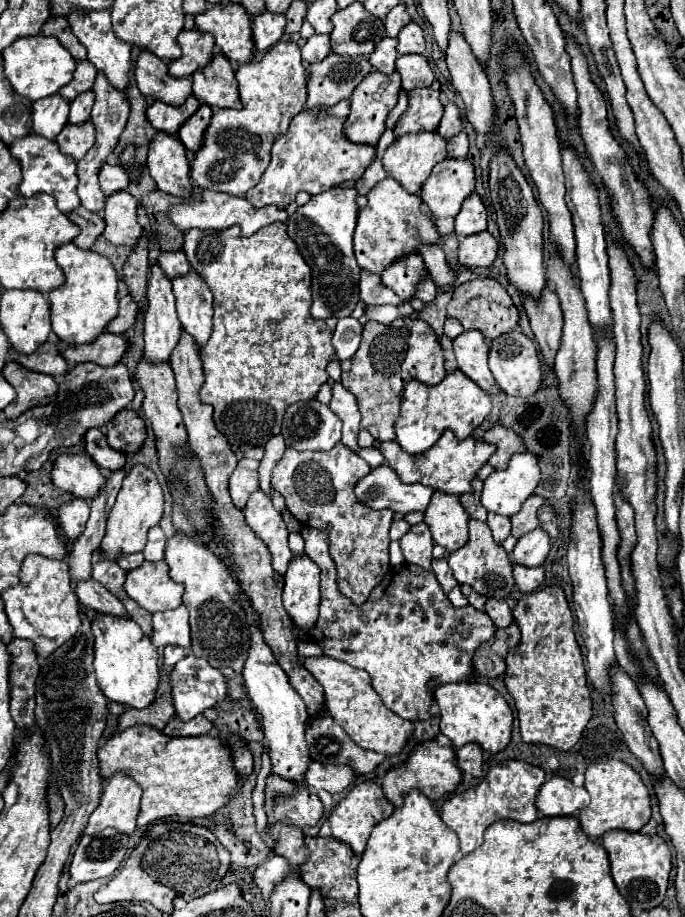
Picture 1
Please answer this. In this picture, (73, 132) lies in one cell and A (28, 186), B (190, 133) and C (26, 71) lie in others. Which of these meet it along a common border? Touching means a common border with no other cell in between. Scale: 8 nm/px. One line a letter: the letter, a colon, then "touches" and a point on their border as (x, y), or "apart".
A: touches (64, 152)
B: apart
C: apart

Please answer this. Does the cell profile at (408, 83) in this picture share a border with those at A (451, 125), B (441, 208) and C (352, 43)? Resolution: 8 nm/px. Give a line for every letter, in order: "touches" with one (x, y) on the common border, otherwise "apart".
A: apart
B: apart
C: apart

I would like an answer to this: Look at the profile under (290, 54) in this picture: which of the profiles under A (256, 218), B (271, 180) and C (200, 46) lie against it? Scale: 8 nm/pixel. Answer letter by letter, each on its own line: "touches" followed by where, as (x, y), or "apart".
A: touches (223, 192)
B: touches (270, 150)
C: apart

